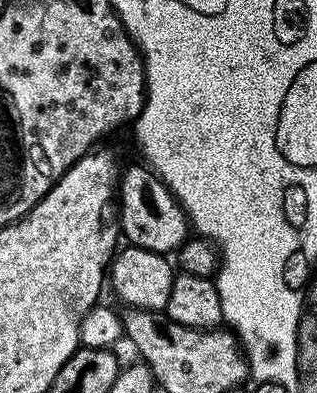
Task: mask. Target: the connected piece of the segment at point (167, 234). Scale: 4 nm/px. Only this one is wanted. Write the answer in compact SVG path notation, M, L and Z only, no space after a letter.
M146 164L131 165L122 170L117 186L117 208L119 227L128 242L145 251L171 255L189 236L187 214L180 207L178 199Z

